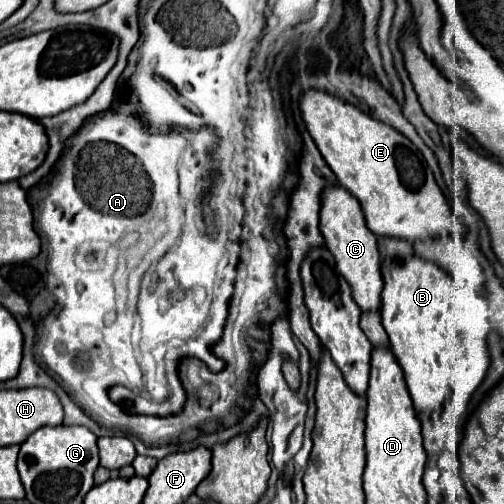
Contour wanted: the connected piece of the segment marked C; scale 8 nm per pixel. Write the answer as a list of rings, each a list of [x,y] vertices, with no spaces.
[[[328,187],[322,193],[322,211],[320,211],[320,231],[326,239],[328,251],[334,255],[336,267],[342,273],[342,277],[352,287],[352,297],[356,305],[362,309],[362,313],[378,311],[380,309],[380,295],[382,295],[382,273],[380,273],[380,253],[376,245],[374,233],[366,229],[362,209],[358,201],[346,193],[346,189],[340,187]]]

